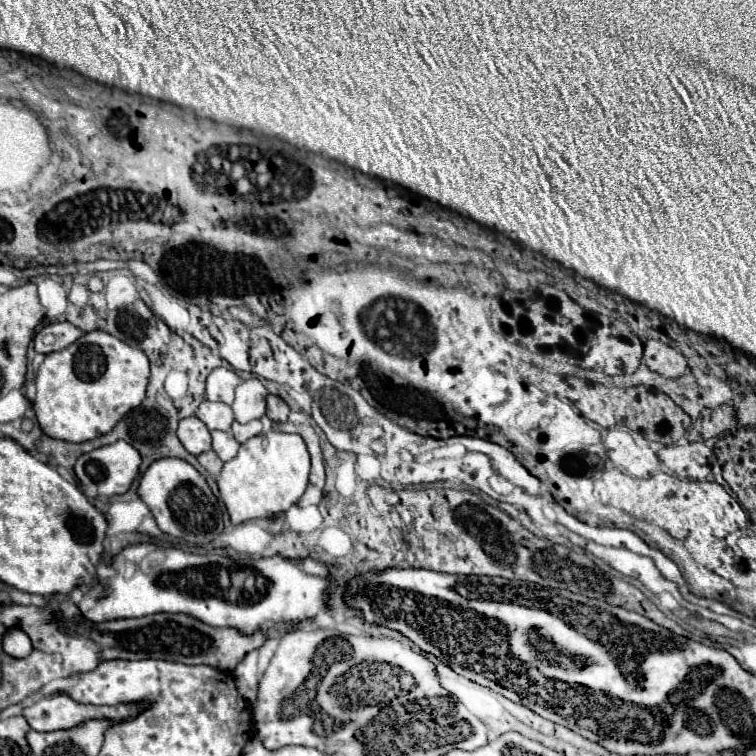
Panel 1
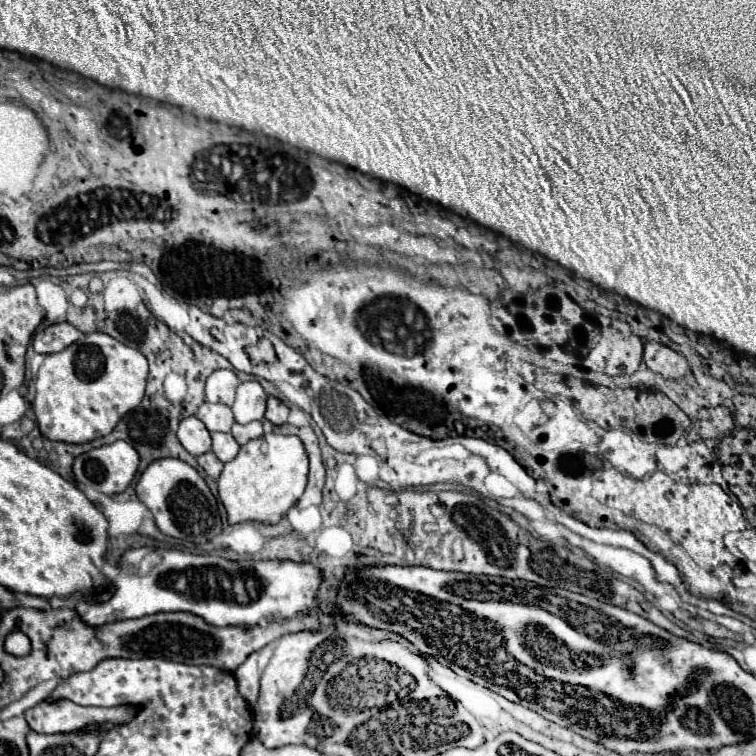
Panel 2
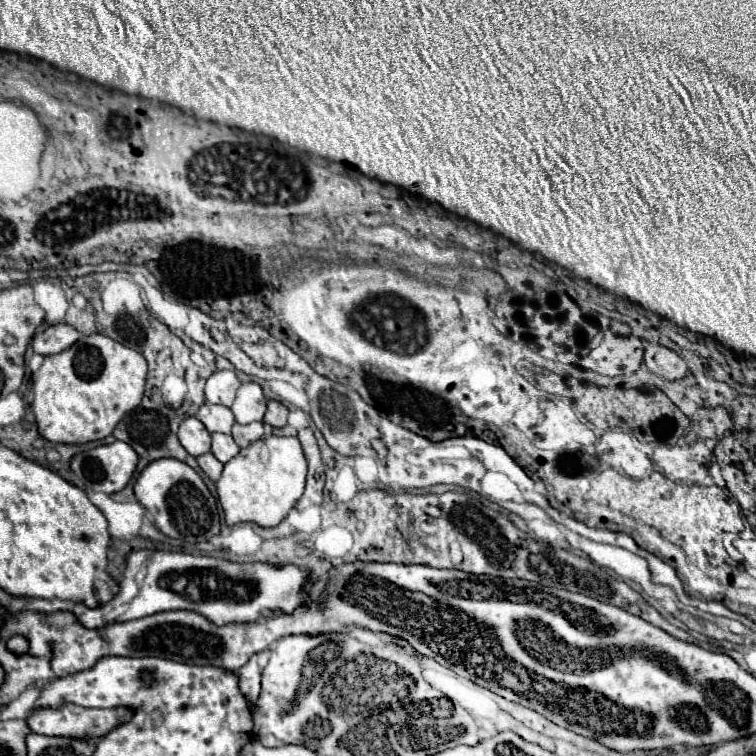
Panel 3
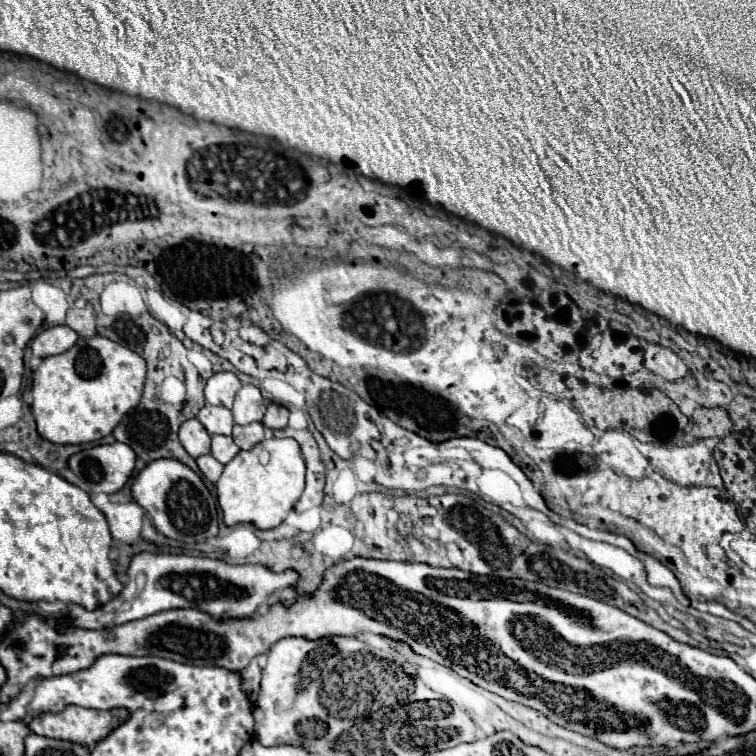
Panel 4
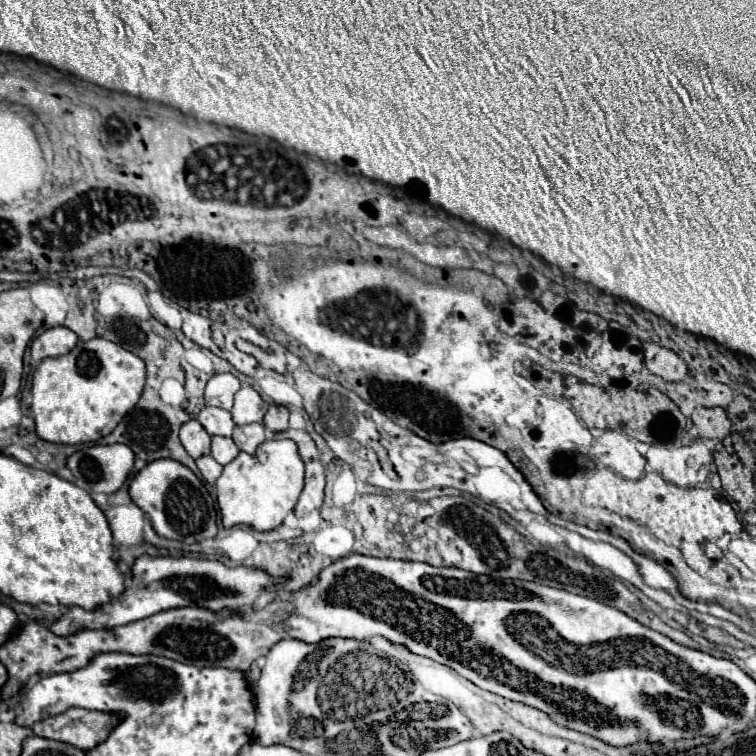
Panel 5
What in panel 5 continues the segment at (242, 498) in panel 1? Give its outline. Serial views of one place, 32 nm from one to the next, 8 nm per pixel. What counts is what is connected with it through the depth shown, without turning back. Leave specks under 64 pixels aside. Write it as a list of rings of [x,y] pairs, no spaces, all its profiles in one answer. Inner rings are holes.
[[[266,440],[254,456],[240,452],[230,464],[224,466],[222,476],[216,480],[216,498],[222,514],[224,528],[246,524],[258,532],[274,530],[282,524],[284,516],[294,510],[296,500],[304,488],[304,464],[292,440]]]

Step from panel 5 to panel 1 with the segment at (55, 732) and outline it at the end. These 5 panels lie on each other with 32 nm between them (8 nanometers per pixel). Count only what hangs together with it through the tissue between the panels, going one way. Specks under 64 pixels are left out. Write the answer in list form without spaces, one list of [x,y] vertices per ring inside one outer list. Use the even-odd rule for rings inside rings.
[[[50,694],[38,700],[34,706],[24,710],[24,718],[30,728],[38,732],[56,732],[64,728],[74,728],[88,720],[112,720],[124,722],[132,720],[146,704],[118,704],[118,706],[92,706],[78,704],[66,694]]]

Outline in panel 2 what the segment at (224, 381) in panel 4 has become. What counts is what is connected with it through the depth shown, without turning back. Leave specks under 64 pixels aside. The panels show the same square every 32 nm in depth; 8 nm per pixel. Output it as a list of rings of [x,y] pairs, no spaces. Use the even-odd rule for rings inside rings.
[[[214,370],[206,380],[206,400],[230,406],[240,380],[234,370]]]

